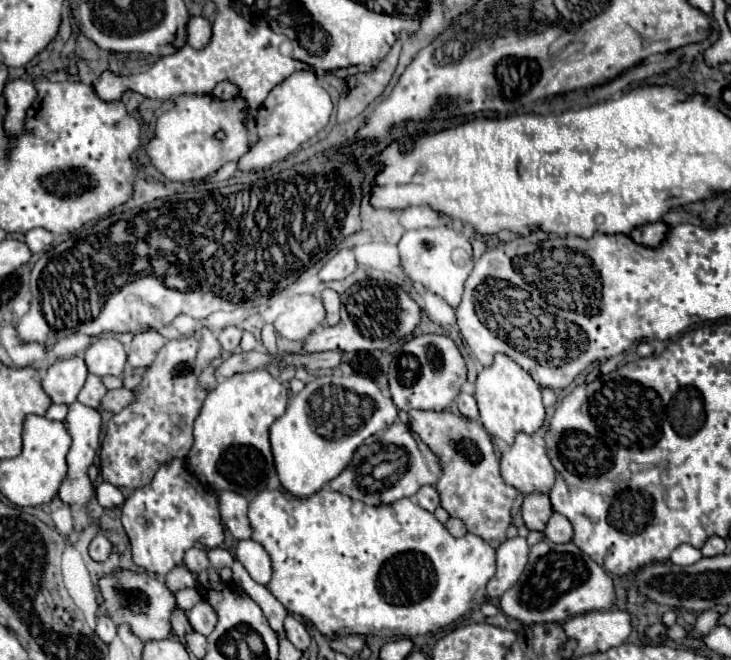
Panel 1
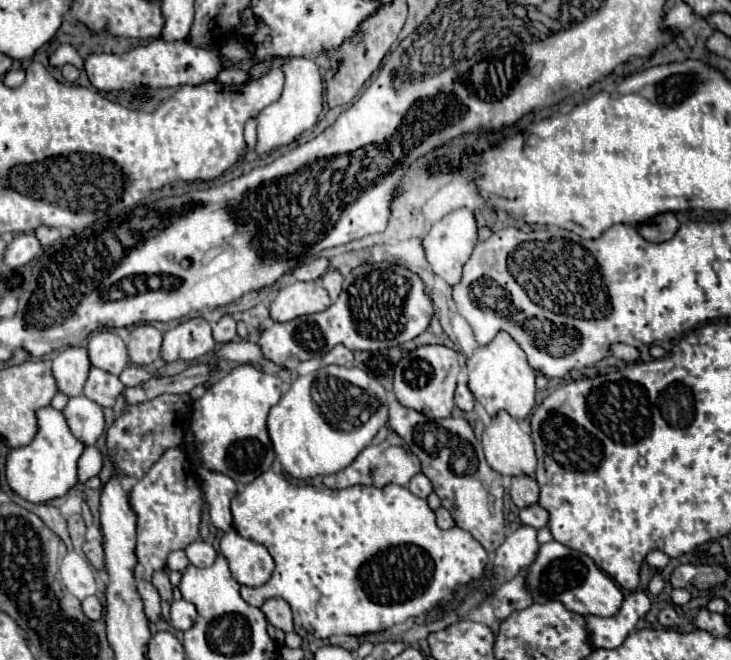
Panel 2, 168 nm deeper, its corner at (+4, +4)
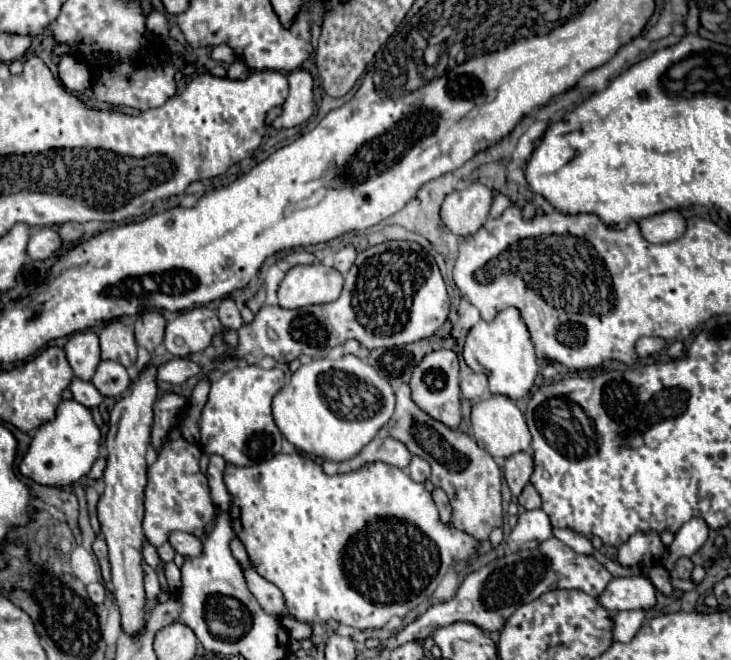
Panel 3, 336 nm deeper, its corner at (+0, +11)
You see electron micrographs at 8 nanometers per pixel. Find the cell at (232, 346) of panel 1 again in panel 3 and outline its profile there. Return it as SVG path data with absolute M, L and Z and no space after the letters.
M230 298L222 300L222 304L218 308L218 318L220 318L220 324L224 330L238 330L244 324L240 318L240 310L238 310L236 302Z

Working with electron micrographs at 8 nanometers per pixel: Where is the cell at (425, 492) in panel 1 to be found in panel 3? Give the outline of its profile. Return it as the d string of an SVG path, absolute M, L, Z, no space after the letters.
M414 456L408 466L408 474L414 482L426 482L430 478L430 464L426 460L420 460L418 456Z

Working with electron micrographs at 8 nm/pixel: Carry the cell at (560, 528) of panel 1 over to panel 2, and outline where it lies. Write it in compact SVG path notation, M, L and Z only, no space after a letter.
M534 503L532 507L520 509L520 519L524 525L532 525L536 529L542 529L548 523L548 511L542 509L538 503Z

